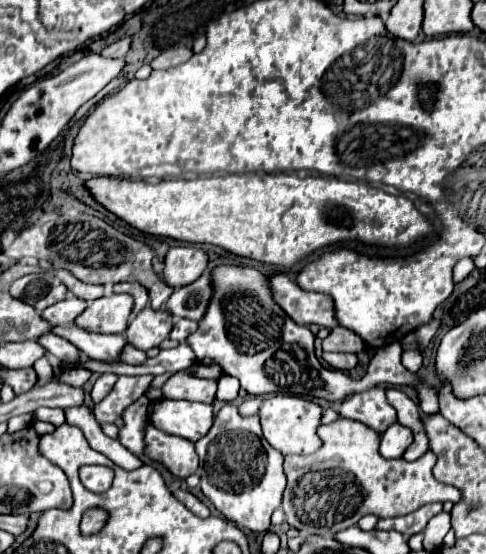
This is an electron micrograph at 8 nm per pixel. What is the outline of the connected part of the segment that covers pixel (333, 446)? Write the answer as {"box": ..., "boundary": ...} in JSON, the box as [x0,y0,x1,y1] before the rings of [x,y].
{"box":[282,418,458,536],"boundary":[[[338,418],[332,424],[318,428],[322,446],[310,456],[284,456],[286,490],[282,508],[286,522],[302,534],[334,536],[348,526],[354,526],[362,516],[376,514],[380,518],[404,516],[430,502],[458,502],[456,486],[438,482],[432,476],[436,456],[428,450],[416,462],[386,460],[378,452],[380,436],[362,422]]]}

